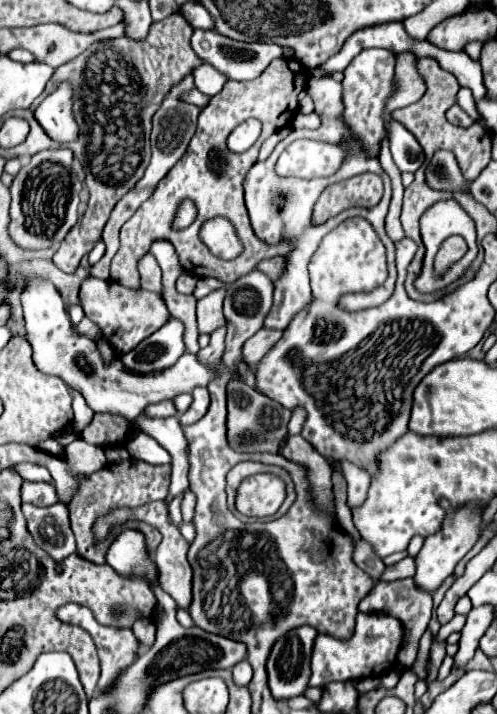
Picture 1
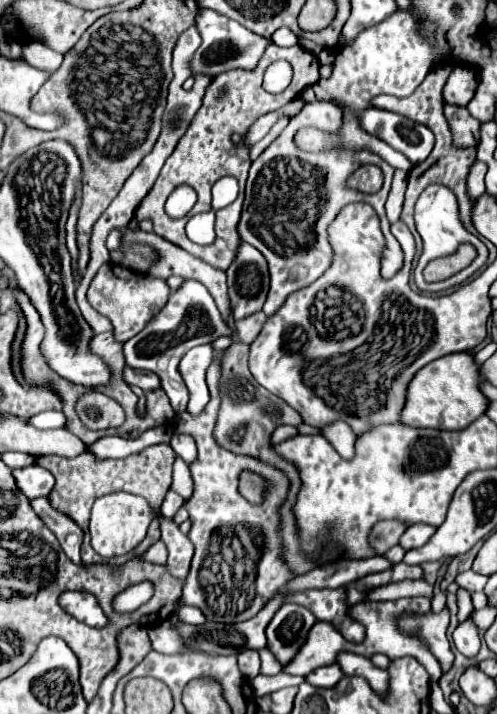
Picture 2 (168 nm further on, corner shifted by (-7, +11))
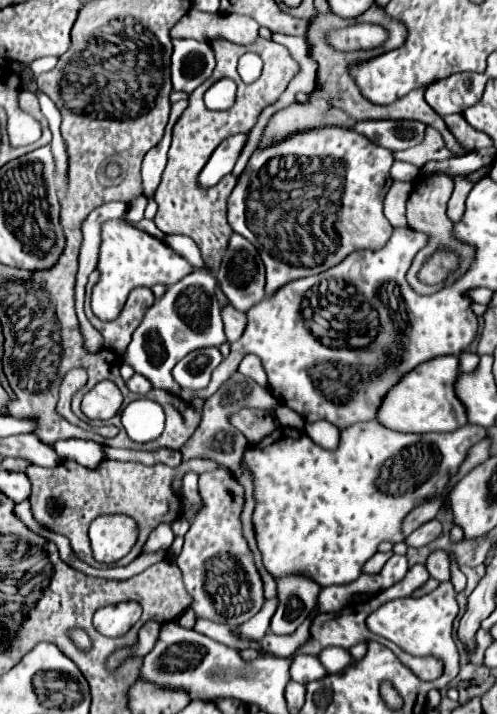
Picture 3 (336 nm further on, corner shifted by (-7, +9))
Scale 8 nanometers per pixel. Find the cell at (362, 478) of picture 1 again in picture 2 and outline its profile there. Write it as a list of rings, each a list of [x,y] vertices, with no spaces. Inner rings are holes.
[[[334,421],[332,425],[326,425],[326,429],[322,429],[322,435],[340,453],[340,457],[354,459],[354,455],[356,455],[356,447],[354,447],[356,445],[356,435],[352,433],[352,429],[346,423]]]

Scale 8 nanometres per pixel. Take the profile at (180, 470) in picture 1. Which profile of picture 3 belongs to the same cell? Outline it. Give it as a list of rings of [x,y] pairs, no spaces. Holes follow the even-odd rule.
[[[162,523],[162,525],[158,525],[150,533],[150,537],[146,539],[140,555],[144,555],[144,553],[156,553],[156,551],[168,551],[168,547],[172,545],[172,541],[174,541],[172,529],[166,523]]]

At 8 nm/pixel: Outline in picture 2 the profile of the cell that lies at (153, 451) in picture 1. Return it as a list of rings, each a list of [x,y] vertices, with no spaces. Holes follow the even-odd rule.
[[[172,435],[170,439],[170,447],[174,449],[174,453],[178,457],[182,457],[186,463],[192,463],[196,457],[196,443],[192,437],[188,435]]]

